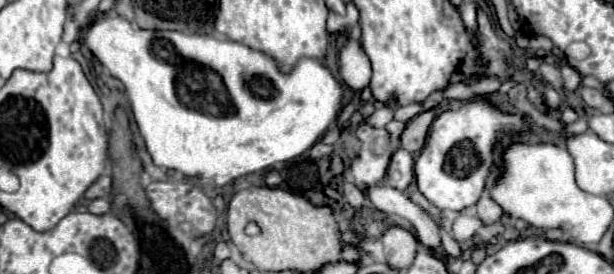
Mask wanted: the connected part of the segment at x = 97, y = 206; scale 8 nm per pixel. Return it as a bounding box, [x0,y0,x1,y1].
[88,198,112,214]

